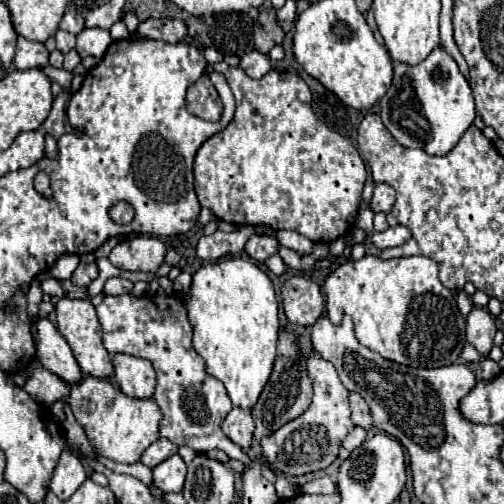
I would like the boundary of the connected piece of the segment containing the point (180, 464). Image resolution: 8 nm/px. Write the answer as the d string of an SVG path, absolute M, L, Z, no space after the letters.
M172 455L160 465L152 469L154 483L164 491L164 493L182 493L184 477L186 477L186 465L180 455Z

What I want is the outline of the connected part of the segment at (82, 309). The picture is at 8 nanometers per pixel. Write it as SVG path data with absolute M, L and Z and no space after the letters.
M60 299L56 303L56 323L58 323L58 331L68 341L84 375L106 379L114 373L110 355L102 345L102 327L98 323L94 305L88 299Z

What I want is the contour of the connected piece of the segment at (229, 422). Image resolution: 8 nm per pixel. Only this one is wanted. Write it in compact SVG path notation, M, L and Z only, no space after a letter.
M234 407L226 415L226 419L222 423L222 431L236 445L240 445L242 449L248 449L254 443L254 419L252 419L252 413L248 409Z

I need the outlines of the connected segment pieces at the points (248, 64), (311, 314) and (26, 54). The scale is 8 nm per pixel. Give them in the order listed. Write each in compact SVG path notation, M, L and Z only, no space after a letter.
M250 51L246 53L242 59L240 59L240 67L254 79L260 79L264 77L270 69L272 69L272 63L268 59L268 55L260 53L260 51Z
M298 275L282 285L284 315L296 325L314 325L324 315L324 297L316 281Z
M18 37L16 55L14 55L14 67L18 71L46 67L48 65L48 57L50 57L50 53L46 51L46 47L42 43Z

